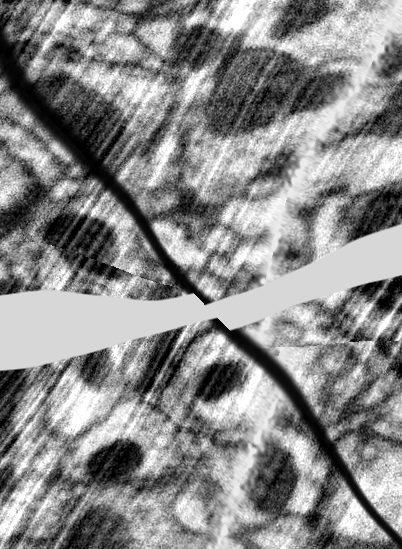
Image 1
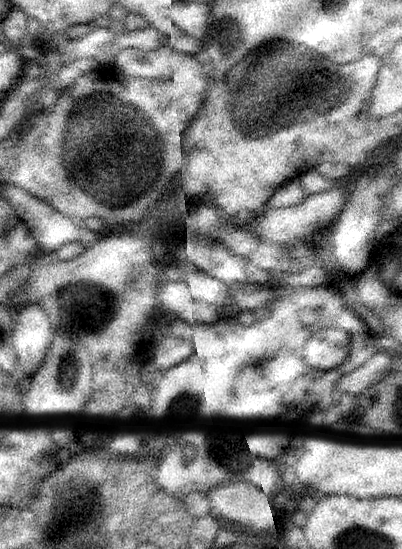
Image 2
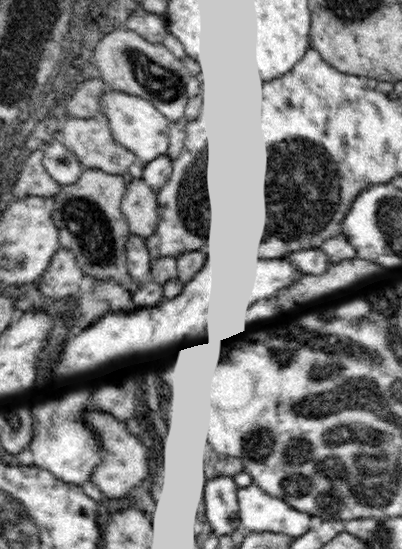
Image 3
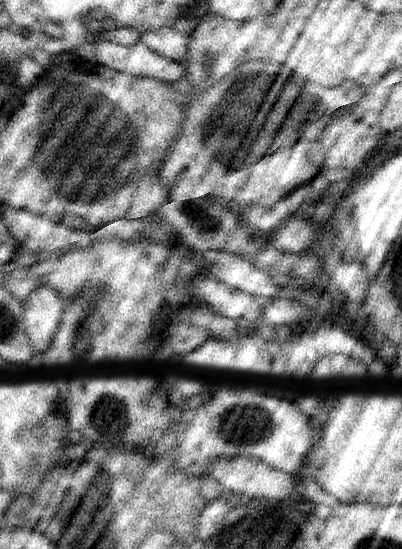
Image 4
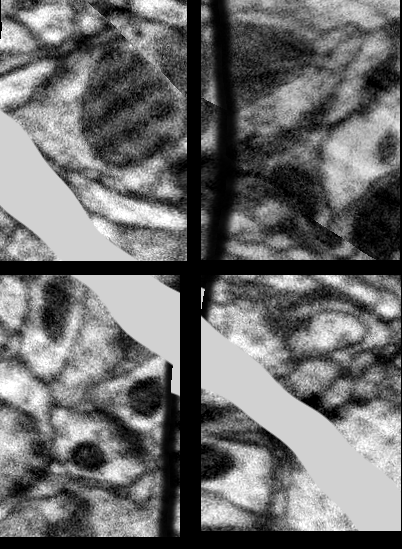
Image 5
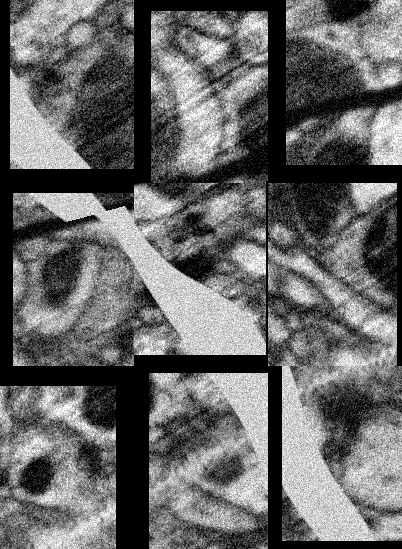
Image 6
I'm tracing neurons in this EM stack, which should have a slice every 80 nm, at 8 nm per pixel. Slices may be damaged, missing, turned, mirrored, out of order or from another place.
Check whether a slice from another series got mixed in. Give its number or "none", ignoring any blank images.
3

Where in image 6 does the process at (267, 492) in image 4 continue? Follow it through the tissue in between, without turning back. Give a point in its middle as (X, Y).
(195, 508)

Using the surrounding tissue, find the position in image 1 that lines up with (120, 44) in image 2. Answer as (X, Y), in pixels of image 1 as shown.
(76, 25)

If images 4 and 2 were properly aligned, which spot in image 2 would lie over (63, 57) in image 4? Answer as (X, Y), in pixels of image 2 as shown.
(82, 66)

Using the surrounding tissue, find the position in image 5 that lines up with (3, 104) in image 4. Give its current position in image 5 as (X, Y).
(56, 66)

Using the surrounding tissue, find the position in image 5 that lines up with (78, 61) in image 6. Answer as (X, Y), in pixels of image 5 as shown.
(86, 53)

